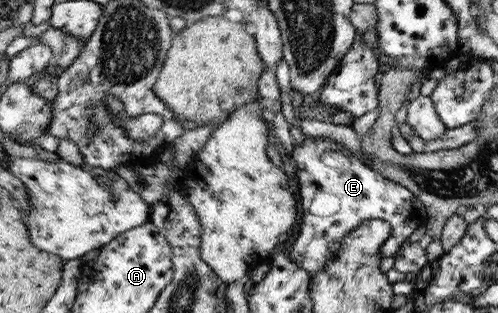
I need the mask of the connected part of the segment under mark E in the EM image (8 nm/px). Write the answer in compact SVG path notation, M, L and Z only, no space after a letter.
M318 137L294 143L292 159L297 164L299 201L303 212L300 229L290 242L292 259L310 273L328 266L338 258L342 242L364 220L379 219L389 223L391 234L381 245L381 256L394 256L410 234L428 218L423 203L404 185L385 179L361 159L345 152L337 141Z

